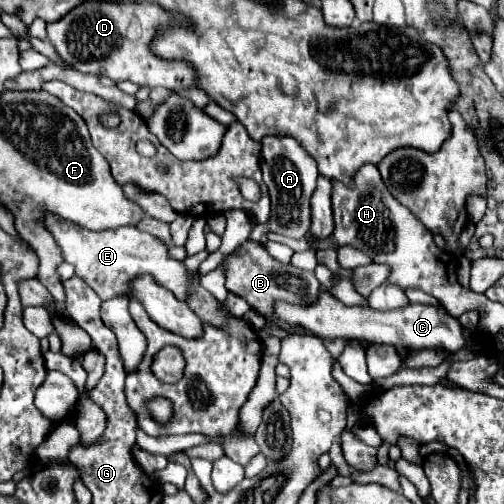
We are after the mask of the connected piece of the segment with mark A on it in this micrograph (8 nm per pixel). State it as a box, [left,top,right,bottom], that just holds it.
[261,137,317,239]

